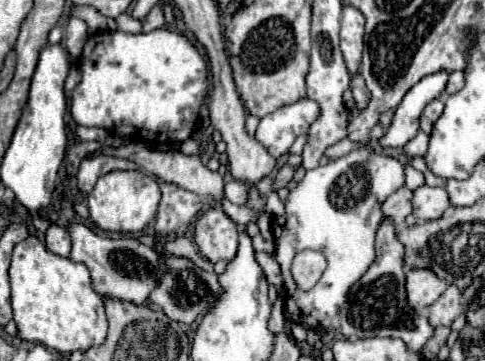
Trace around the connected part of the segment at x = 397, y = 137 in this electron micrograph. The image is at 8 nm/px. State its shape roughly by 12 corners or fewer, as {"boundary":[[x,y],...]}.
{"boundary":[[449,72],[425,76],[397,106],[377,144],[403,148],[423,108],[445,90]]}

